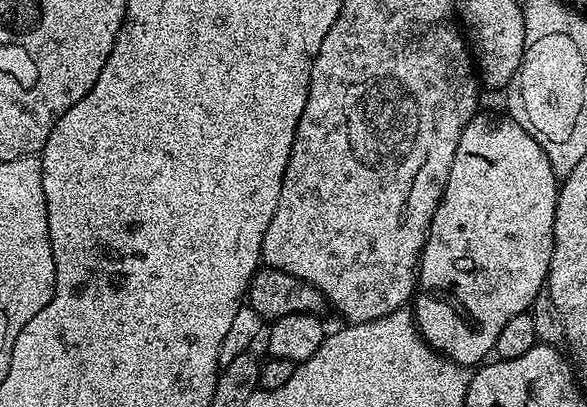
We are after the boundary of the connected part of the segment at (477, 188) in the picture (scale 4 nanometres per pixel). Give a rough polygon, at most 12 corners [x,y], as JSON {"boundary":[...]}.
{"boundary":[[480,111],[420,252],[430,348],[479,366],[545,292],[558,175]]}

